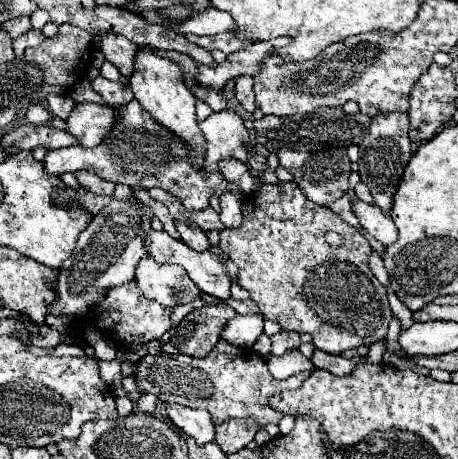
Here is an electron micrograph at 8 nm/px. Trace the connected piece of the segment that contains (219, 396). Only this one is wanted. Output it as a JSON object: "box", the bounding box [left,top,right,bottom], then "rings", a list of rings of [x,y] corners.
{"box":[136,340,308,426],"rings":[[[226,340],[216,344],[216,352],[206,358],[192,358],[182,354],[148,354],[136,364],[136,386],[140,394],[154,394],[162,402],[184,404],[188,408],[206,408],[214,424],[222,424],[228,418],[256,418],[262,426],[282,420],[282,412],[274,410],[268,400],[284,390],[296,390],[308,376],[298,374],[286,380],[272,378],[266,360],[254,352],[234,346]]]}

